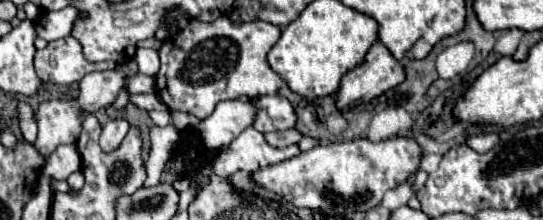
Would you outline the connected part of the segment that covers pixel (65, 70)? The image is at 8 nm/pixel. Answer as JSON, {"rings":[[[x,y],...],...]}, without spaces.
{"rings":[[[73,35],[51,41],[45,49],[35,53],[35,69],[43,83],[71,85],[79,83],[91,71],[107,71],[113,67],[115,63],[111,61],[89,63],[83,55],[81,43]]]}

